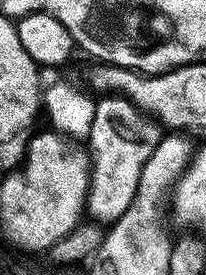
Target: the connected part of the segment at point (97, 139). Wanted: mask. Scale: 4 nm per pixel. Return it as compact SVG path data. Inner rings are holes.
M101 97L96 100L94 120L87 138L89 181L87 215L101 225L111 225L123 213L139 189L139 173L147 165L147 157L163 137L160 126L144 111L124 97Z

